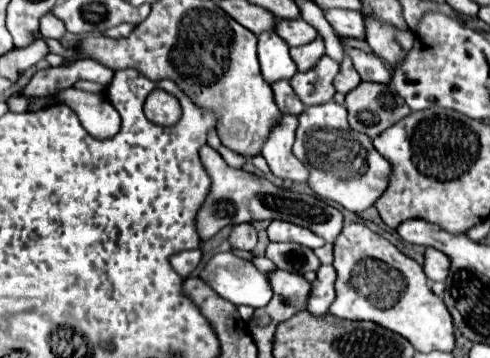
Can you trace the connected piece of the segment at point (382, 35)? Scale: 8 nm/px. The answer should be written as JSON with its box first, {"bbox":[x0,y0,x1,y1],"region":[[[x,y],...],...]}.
{"bbox":[365,18,413,66],"region":[[[365,18],[365,42],[371,50],[395,66],[413,44],[413,34],[409,30],[397,30],[387,22],[377,22],[377,18]]]}

